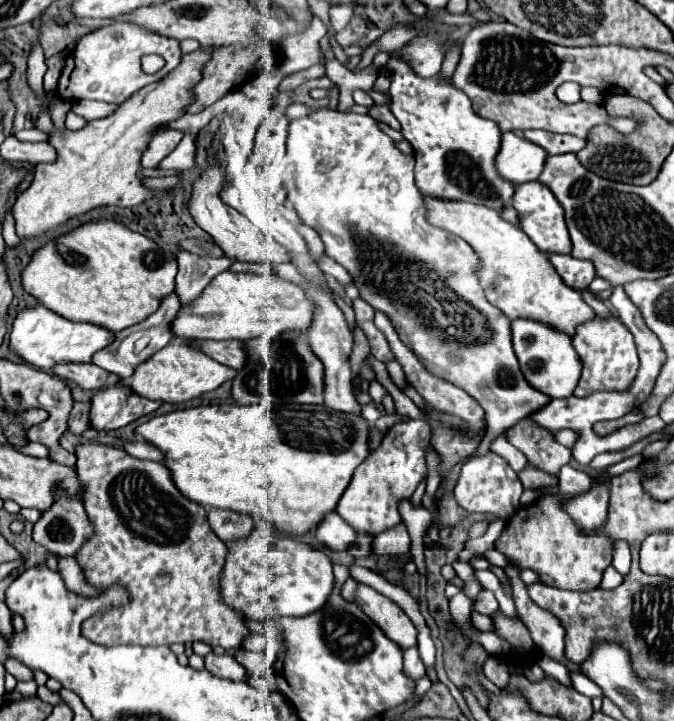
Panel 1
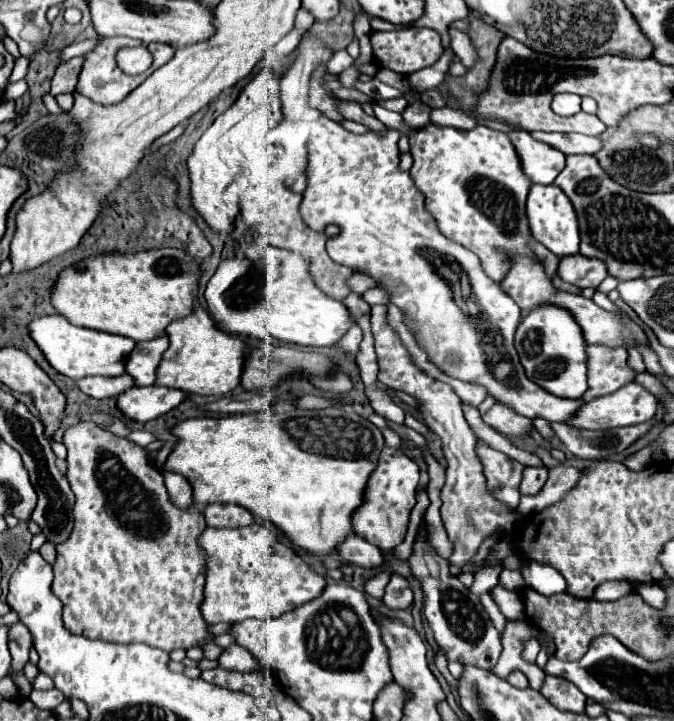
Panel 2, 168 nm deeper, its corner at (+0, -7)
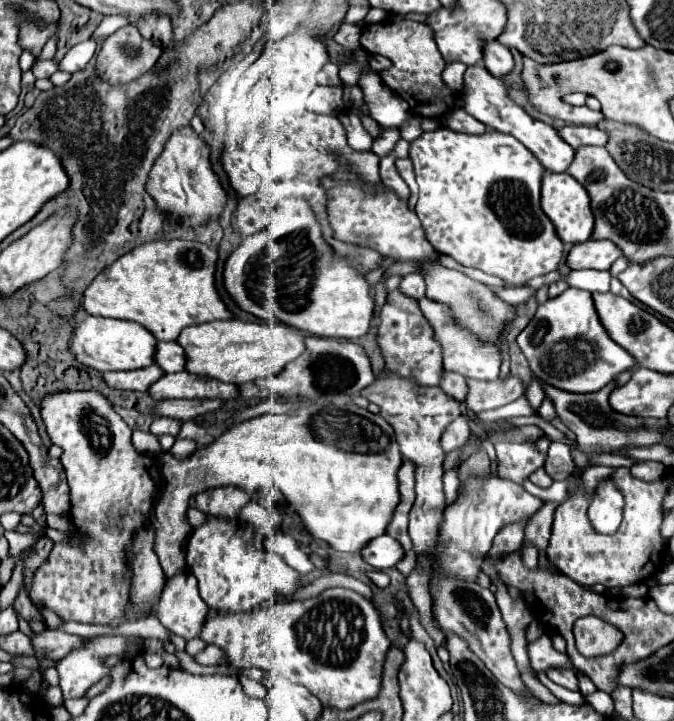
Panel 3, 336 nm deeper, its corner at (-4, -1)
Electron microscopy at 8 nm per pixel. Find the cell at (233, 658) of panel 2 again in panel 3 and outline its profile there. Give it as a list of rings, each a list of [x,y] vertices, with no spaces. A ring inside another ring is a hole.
[[[206,646],[202,652],[198,652],[198,654],[194,656],[194,660],[196,660],[198,664],[210,666],[210,664],[222,664],[222,662],[226,662],[226,656],[222,656],[222,650],[220,650],[220,648]]]

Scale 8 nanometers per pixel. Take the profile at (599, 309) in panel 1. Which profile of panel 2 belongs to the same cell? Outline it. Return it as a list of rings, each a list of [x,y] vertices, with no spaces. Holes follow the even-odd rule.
[[[628,346],[628,354],[630,354],[630,366],[632,366],[632,369],[637,373],[644,372],[646,366],[638,350],[632,348],[632,346]]]

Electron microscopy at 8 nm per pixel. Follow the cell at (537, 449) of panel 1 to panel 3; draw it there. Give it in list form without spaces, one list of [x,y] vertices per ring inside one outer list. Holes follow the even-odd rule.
[[[512,374],[508,378],[498,378],[492,382],[482,382],[482,380],[472,380],[472,378],[466,378],[466,382],[468,382],[466,406],[472,412],[482,412],[482,410],[504,406],[524,394],[522,380]]]

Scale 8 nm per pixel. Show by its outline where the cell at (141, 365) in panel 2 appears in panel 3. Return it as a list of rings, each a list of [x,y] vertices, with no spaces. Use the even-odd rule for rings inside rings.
[[[158,342],[156,364],[164,372],[180,372],[180,370],[184,370],[184,366],[186,366],[184,348],[178,342]]]

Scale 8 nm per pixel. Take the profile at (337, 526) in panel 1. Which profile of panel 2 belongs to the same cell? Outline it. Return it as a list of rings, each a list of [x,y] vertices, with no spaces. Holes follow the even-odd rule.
[[[348,534],[336,550],[344,560],[348,560],[352,564],[358,564],[362,568],[376,568],[384,562],[382,560],[382,550],[378,550],[374,544],[366,542],[364,538],[360,538],[356,534]]]

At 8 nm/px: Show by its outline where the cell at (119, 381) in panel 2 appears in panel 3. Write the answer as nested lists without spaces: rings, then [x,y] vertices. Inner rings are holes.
[[[156,364],[142,368],[142,370],[128,370],[128,372],[104,372],[104,380],[108,386],[118,390],[148,390],[156,380],[160,380],[162,368]]]

